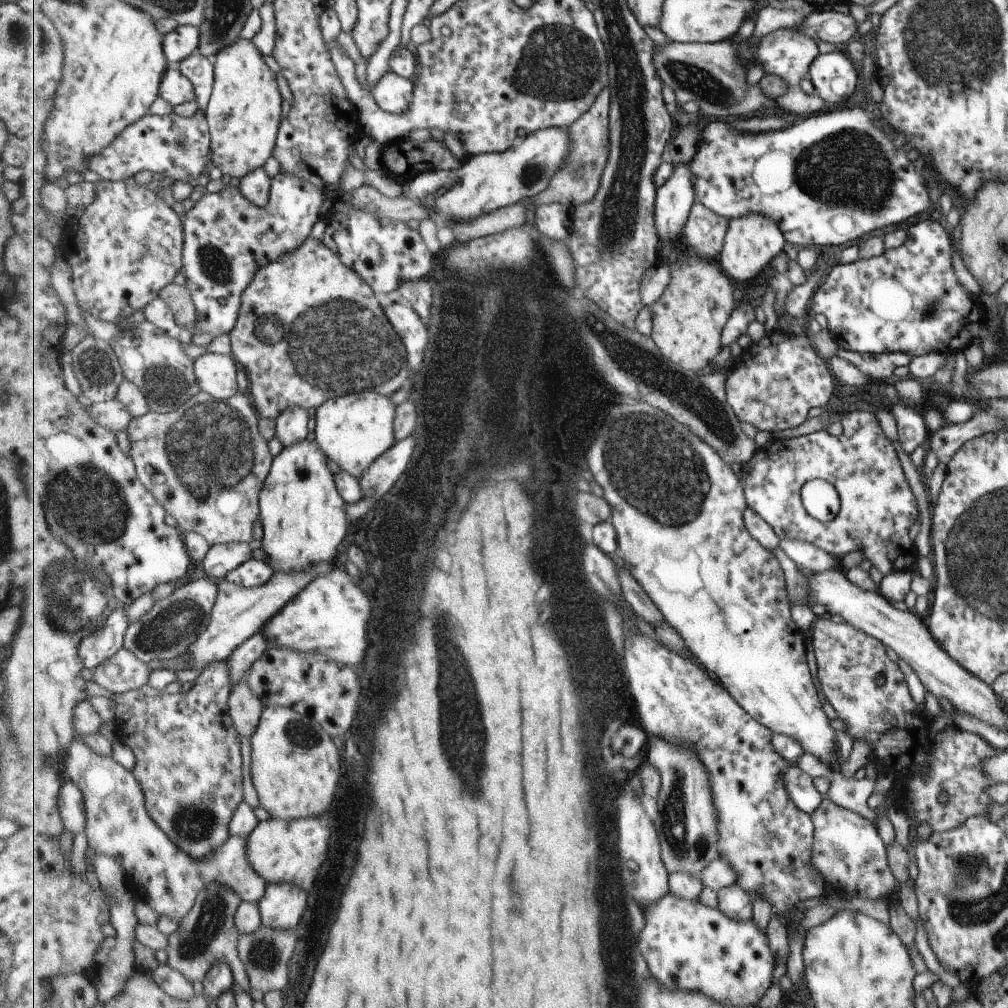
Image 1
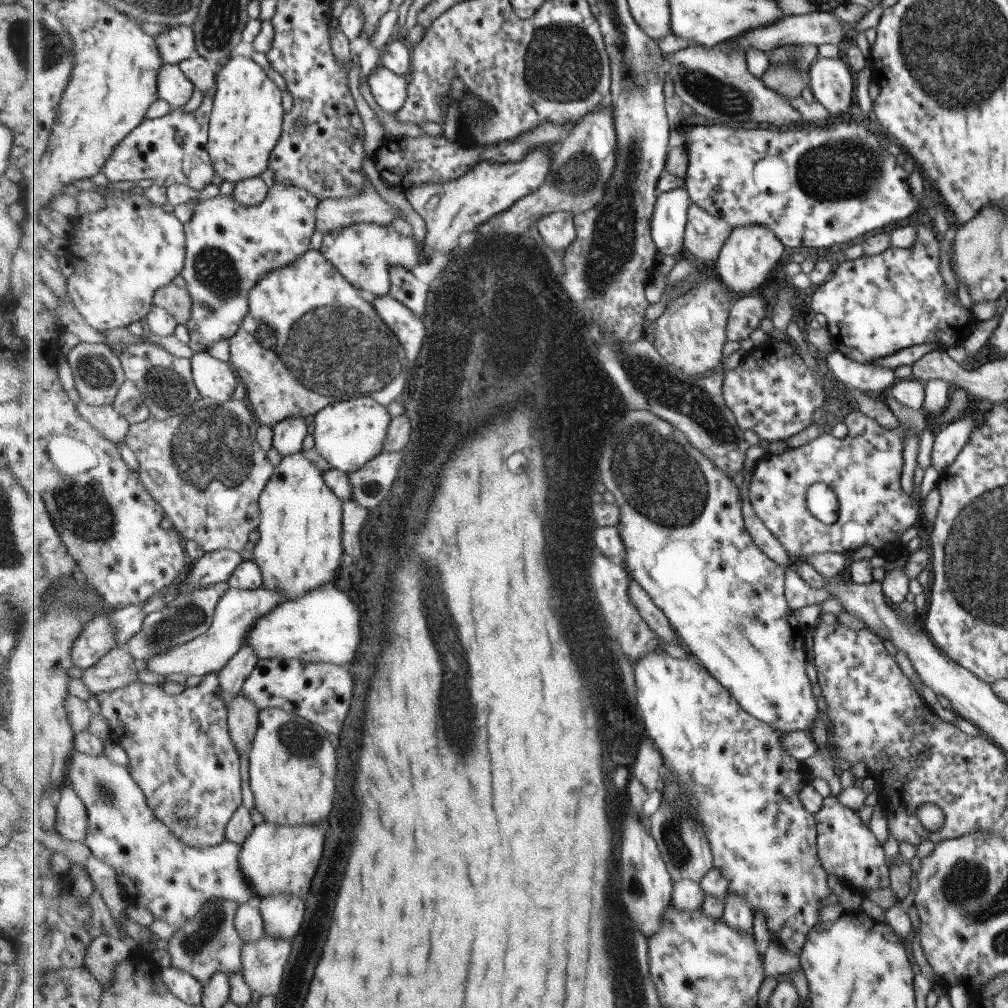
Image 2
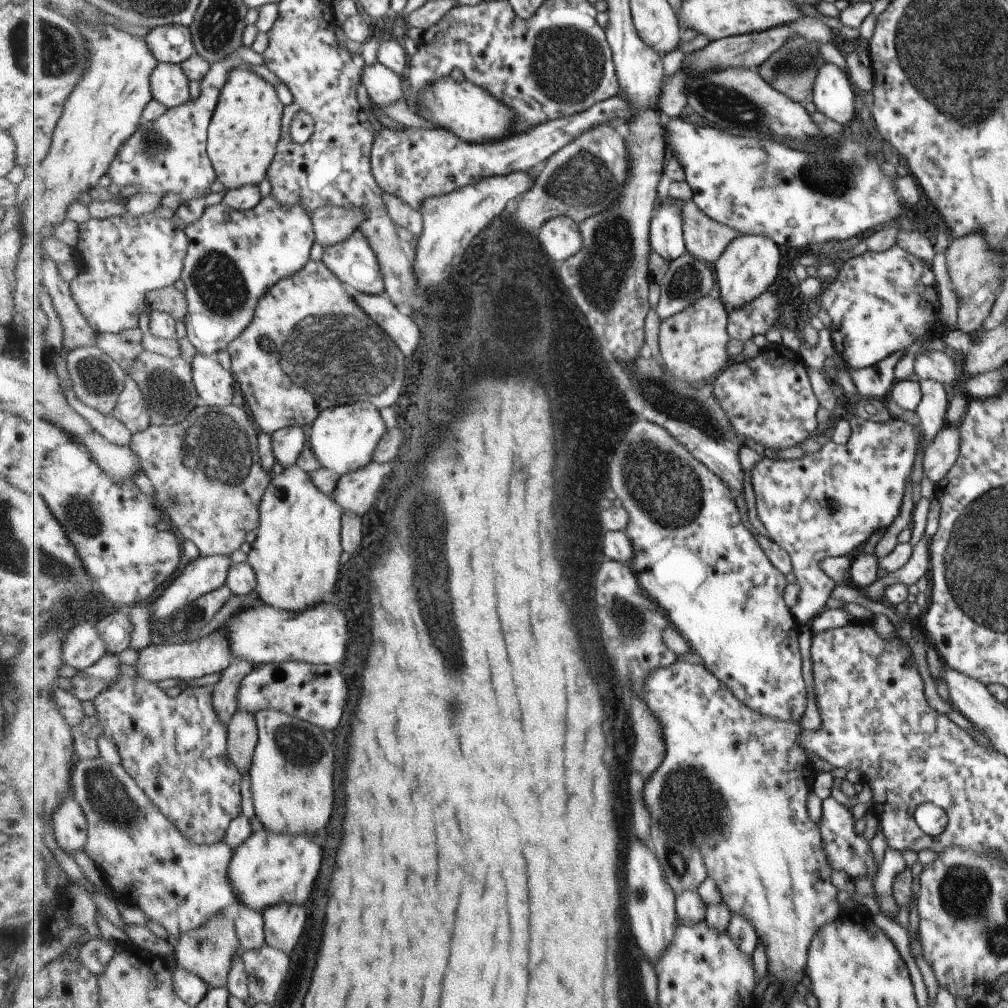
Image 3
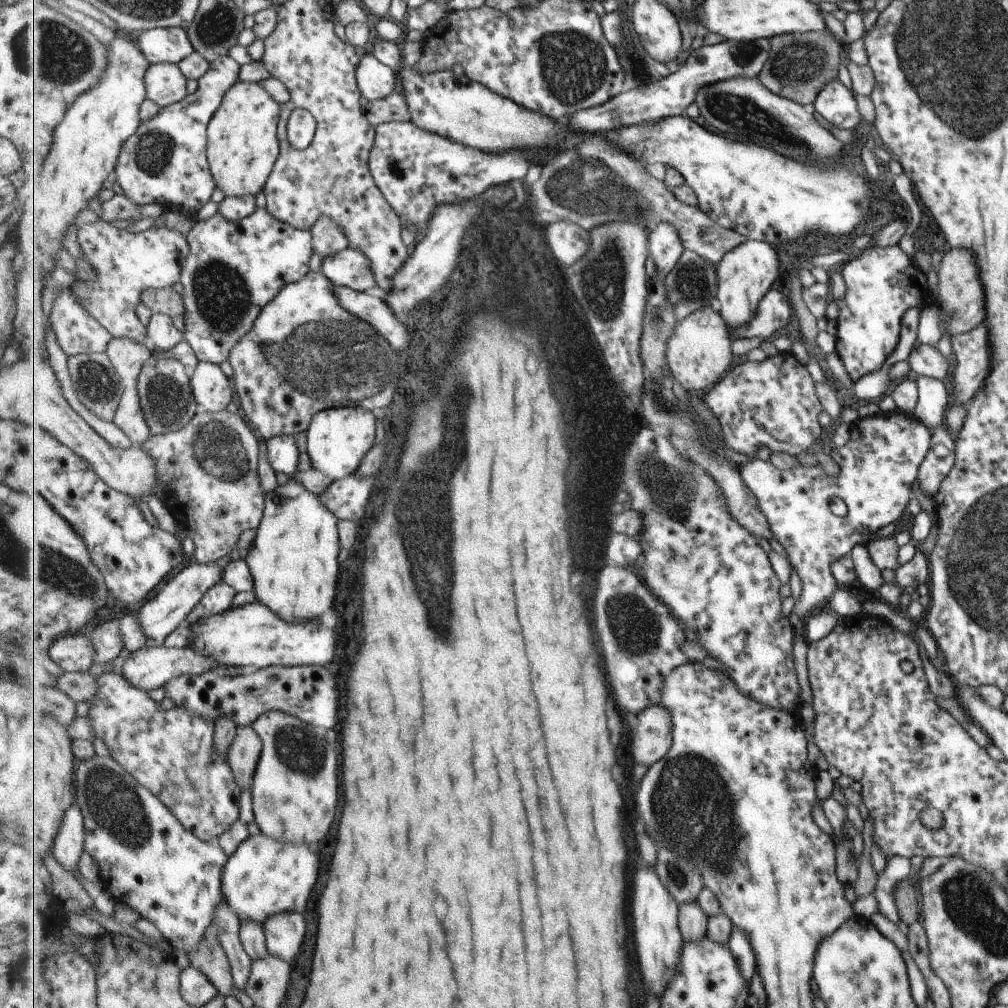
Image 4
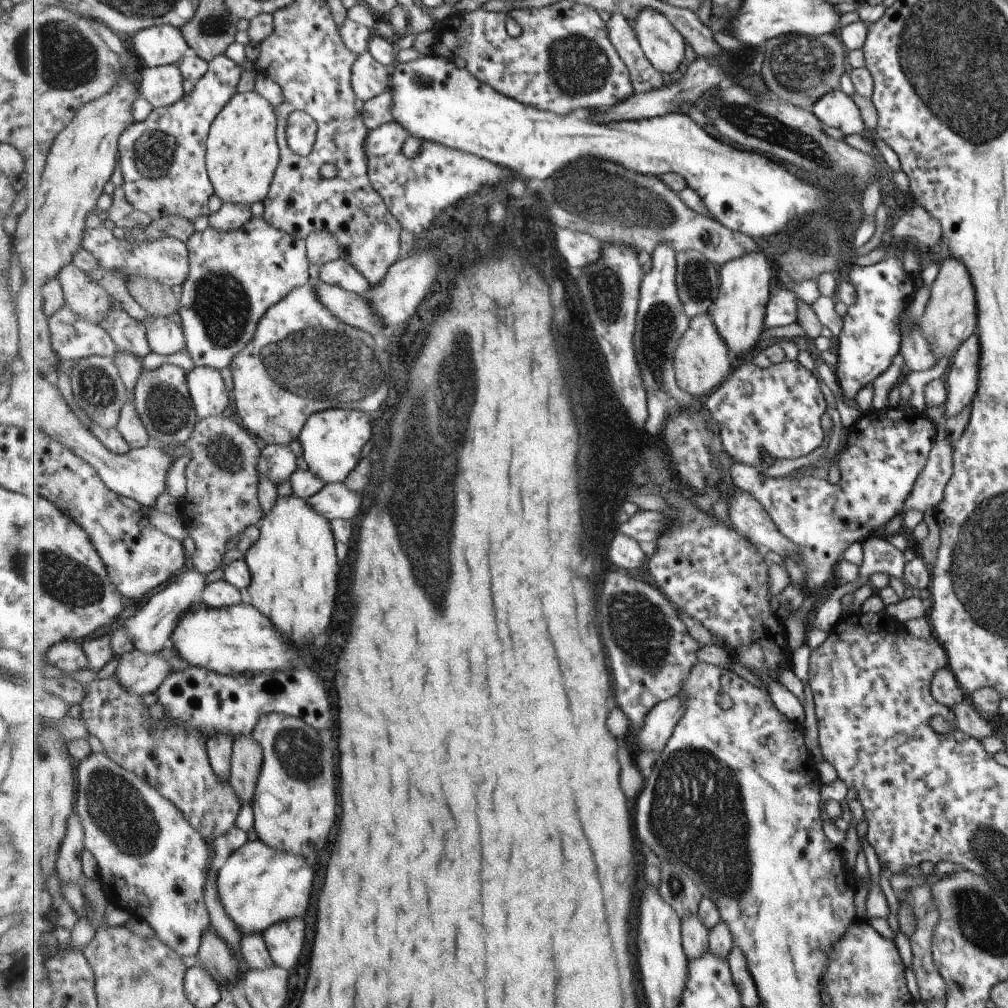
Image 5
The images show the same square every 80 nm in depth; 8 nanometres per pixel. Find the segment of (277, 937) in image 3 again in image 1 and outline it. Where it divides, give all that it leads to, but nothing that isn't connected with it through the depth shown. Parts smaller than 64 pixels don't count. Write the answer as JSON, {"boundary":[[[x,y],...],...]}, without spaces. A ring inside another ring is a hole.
{"boundary":[[[269,885],[258,907],[263,924],[270,929],[293,929],[299,926],[307,904],[307,891],[295,885]]]}

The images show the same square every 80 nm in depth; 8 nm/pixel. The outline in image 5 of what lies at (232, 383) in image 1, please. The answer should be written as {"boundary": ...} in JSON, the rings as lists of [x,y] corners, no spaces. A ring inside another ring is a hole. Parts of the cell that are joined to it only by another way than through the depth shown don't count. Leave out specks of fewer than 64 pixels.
{"boundary":[[[195,366],[187,375],[188,387],[198,411],[199,420],[216,417],[231,404],[225,380],[215,367]]]}

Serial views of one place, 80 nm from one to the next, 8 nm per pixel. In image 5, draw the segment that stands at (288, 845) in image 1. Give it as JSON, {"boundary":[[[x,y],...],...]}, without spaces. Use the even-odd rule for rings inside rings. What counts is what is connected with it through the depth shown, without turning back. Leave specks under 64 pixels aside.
{"boundary":[[[257,838],[239,847],[217,870],[217,877],[225,912],[234,920],[240,933],[247,937],[263,935],[281,921],[305,918],[311,904],[315,870],[305,858],[278,851]]]}

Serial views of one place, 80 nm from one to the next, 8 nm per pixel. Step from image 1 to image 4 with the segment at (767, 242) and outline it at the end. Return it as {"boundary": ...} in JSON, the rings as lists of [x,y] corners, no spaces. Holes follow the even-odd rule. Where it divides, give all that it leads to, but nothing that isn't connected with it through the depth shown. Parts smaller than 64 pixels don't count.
{"boundary":[[[750,239],[727,253],[726,257],[717,265],[716,304],[723,320],[732,331],[748,325],[758,315],[760,302],[765,300],[773,282],[779,278],[781,264],[777,258],[777,251],[775,246],[770,243]]]}

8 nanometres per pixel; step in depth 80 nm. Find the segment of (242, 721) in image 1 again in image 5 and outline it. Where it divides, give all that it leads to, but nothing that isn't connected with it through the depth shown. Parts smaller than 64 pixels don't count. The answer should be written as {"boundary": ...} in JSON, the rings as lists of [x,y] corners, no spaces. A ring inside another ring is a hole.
{"boundary":[[[252,735],[234,740],[230,785],[243,804],[252,806],[264,763],[263,747]]]}

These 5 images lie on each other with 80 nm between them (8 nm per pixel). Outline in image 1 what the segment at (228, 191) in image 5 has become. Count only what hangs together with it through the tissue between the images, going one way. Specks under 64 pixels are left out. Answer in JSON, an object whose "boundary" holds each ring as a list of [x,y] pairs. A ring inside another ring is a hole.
{"boundary":[[[240,39],[229,48],[221,49],[213,62],[216,66],[215,84],[206,110],[206,116],[210,122],[212,160],[222,174],[227,174],[230,178],[236,176],[242,179],[254,170],[265,167],[269,157],[274,154],[284,117],[281,116],[283,96],[281,96],[275,72],[265,62],[265,56],[250,40]]]}

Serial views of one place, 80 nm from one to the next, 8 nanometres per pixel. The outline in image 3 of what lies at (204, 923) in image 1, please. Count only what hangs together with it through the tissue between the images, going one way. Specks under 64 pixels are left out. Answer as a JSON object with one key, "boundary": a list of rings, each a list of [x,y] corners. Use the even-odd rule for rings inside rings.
{"boundary":[[[219,913],[199,929],[183,936],[179,942],[174,943],[174,947],[174,955],[179,967],[198,974],[211,988],[223,987],[228,990],[234,956],[241,955],[242,952],[236,933],[236,919]]]}

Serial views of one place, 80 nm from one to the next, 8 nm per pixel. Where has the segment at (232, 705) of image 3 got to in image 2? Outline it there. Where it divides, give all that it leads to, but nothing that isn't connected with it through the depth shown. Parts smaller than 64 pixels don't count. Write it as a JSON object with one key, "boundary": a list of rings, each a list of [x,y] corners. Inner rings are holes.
{"boundary":[[[245,645],[229,664],[218,672],[222,684],[222,693],[219,693],[219,696],[227,706],[233,699],[243,694],[245,681],[252,676],[259,661],[251,647]]]}

